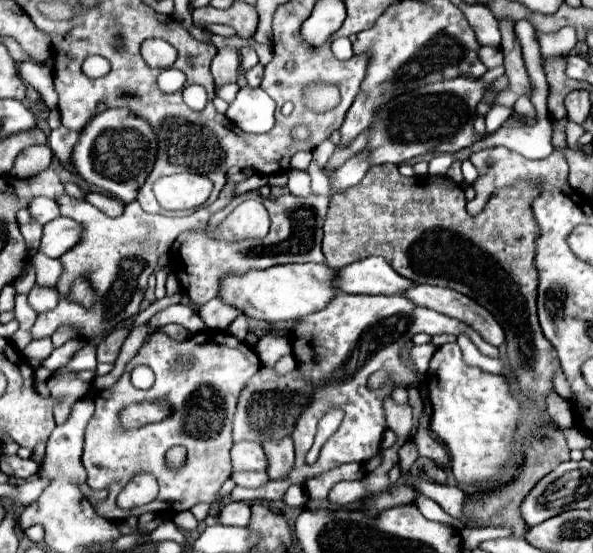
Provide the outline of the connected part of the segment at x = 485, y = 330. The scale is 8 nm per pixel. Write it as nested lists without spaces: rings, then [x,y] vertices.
[[[419,284],[405,296],[409,296],[409,300],[417,302],[419,306],[437,310],[441,314],[447,314],[451,318],[457,318],[457,320],[473,326],[493,346],[501,346],[505,342],[503,328],[493,318],[493,314],[461,292],[441,288],[441,286]]]

